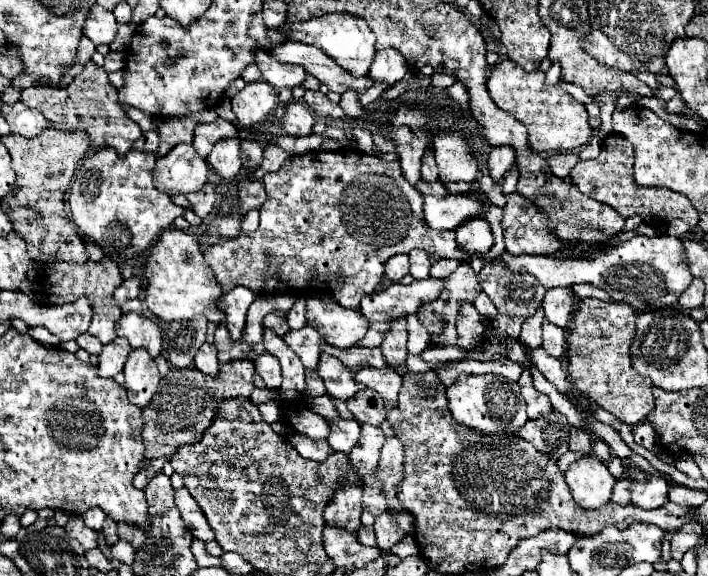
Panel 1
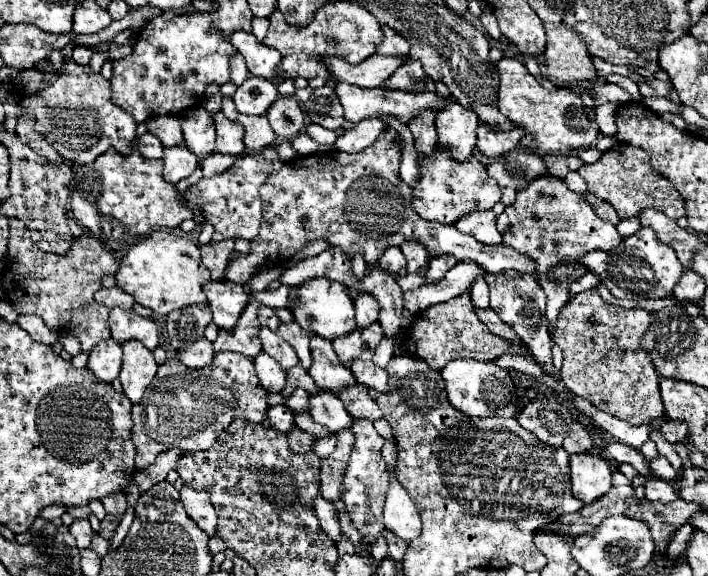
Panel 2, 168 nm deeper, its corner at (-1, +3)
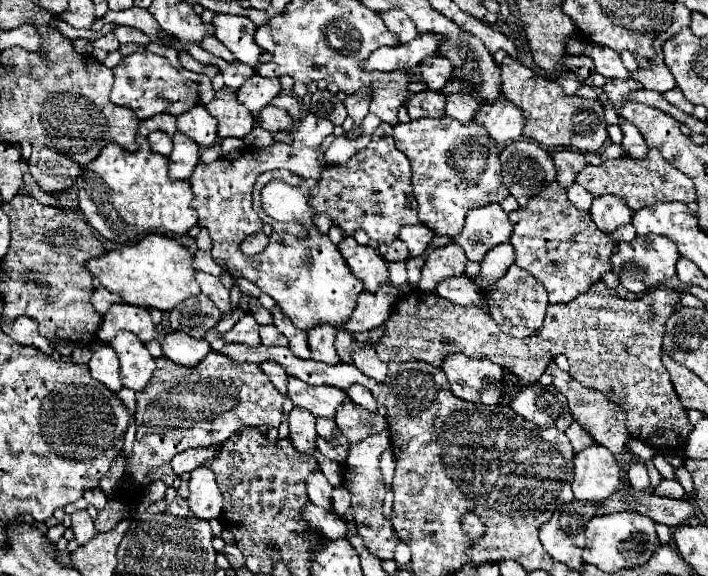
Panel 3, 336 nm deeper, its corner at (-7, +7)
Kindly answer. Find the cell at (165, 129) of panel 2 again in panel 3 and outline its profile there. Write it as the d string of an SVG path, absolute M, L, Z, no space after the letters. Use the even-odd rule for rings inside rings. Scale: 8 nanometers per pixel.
M159 113L159 115L153 115L153 117L143 119L139 123L139 135L147 137L153 131L163 131L163 133L167 133L167 135L173 137L177 133L177 121L175 121L175 117L169 115L169 113Z

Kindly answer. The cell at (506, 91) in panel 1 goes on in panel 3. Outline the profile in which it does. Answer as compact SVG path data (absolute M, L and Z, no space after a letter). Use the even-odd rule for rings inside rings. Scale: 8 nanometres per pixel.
M509 55L501 63L501 79L503 79L501 91L505 99L509 99L515 107L519 107L527 117L523 135L527 135L531 141L537 141L539 145L545 147L575 147L585 153L587 151L595 153L607 141L609 135L601 101L565 95L565 91L557 81L537 75L533 69L525 67L521 61Z

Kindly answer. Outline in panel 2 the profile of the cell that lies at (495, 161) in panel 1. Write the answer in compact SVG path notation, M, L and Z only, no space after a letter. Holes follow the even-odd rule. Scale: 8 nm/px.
M479 125L477 129L477 149L487 155L489 159L497 159L503 153L515 149L519 145L519 139L525 135L525 129L515 125L509 131L491 129L489 125Z

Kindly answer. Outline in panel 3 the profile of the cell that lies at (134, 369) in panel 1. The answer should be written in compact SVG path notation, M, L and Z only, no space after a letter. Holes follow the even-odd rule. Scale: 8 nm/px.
M125 331L117 333L111 345L119 355L123 387L129 387L133 391L145 389L155 371L155 359L145 347L145 343L141 343L141 339L135 337L133 333Z

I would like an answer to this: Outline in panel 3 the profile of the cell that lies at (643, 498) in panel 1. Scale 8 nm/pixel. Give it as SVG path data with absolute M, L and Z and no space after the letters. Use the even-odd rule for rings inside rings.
M661 481L657 487L655 487L655 495L659 497L669 497L669 499L683 499L685 497L685 491L683 487L677 483L677 481Z

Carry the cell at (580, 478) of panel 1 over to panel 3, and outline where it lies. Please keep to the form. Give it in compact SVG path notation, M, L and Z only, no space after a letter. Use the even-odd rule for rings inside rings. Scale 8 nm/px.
M591 445L575 455L573 493L575 499L601 503L617 489L621 479L619 465L607 447Z

